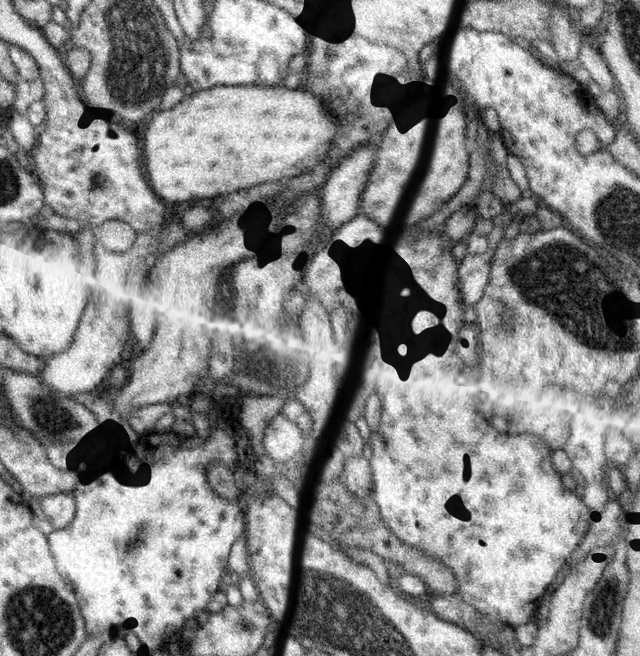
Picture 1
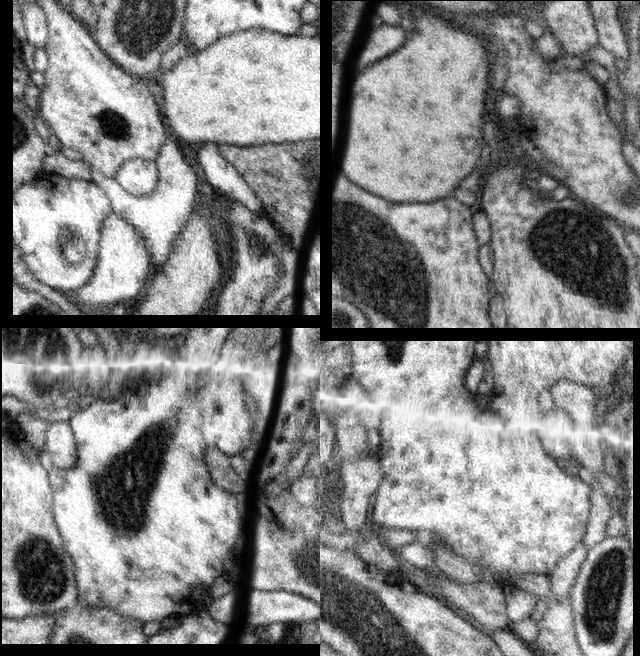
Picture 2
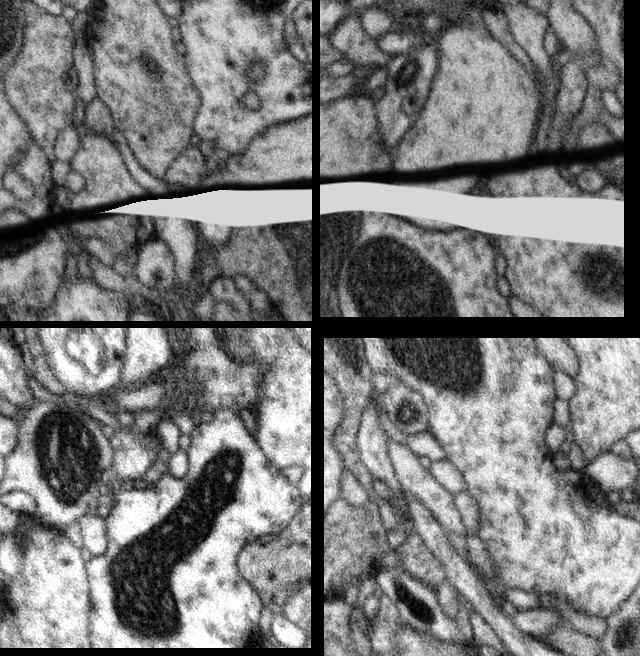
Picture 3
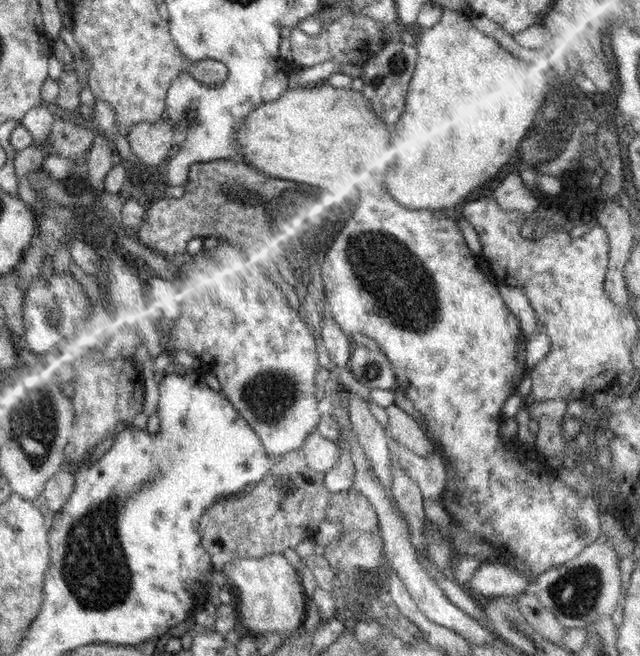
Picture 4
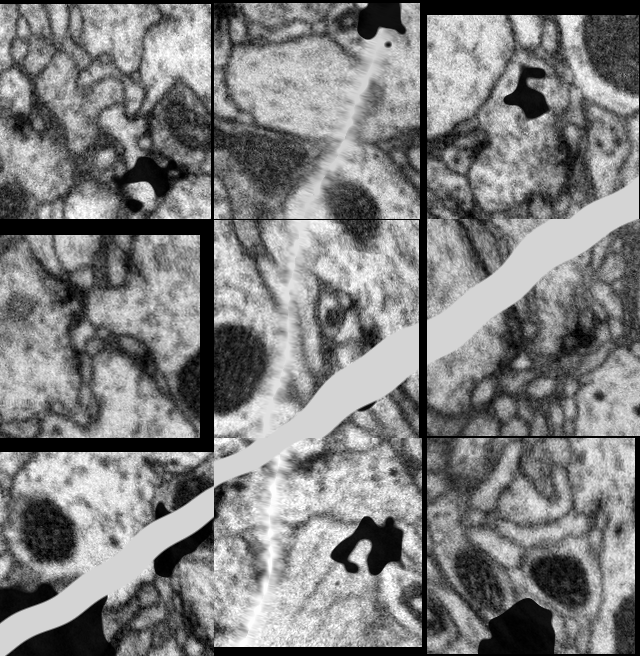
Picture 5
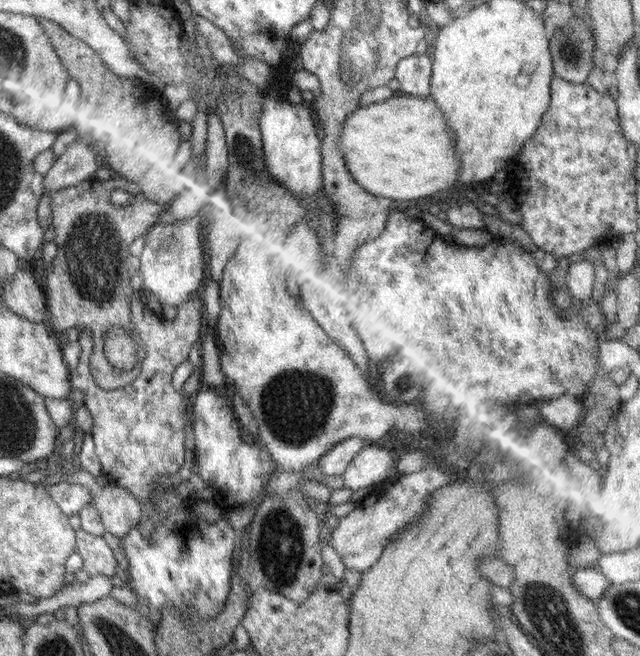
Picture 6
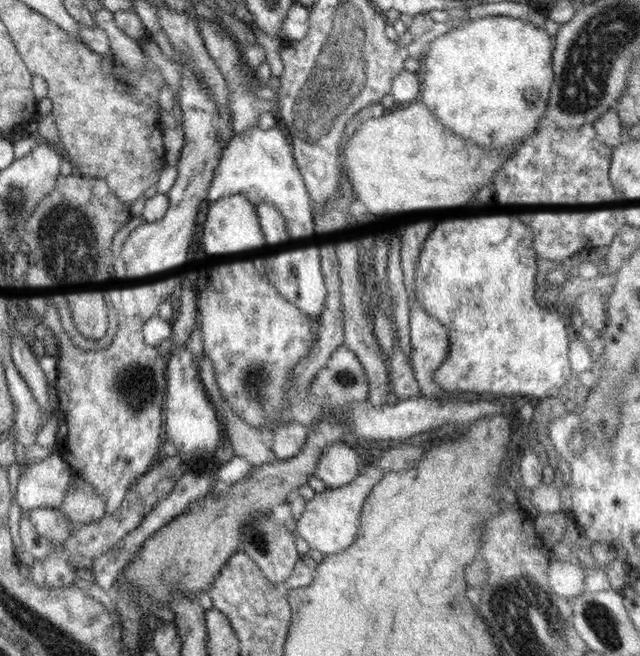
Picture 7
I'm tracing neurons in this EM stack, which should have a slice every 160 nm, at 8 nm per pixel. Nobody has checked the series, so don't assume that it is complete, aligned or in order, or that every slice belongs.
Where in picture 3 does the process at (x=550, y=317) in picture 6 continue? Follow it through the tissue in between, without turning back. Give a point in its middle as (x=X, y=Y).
(x=433, y=303)

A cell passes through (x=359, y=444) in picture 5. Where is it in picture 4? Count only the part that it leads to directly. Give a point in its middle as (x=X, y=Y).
(x=431, y=473)

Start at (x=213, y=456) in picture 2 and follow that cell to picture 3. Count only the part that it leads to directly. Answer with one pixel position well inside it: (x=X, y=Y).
(x=348, y=543)

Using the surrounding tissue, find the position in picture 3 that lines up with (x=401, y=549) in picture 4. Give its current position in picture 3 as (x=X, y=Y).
(x=456, y=590)

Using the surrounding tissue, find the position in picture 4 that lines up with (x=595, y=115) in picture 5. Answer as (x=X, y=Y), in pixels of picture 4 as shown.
(x=639, y=151)

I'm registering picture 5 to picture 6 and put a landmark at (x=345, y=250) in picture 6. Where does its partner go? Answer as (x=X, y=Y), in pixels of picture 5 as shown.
(x=288, y=197)

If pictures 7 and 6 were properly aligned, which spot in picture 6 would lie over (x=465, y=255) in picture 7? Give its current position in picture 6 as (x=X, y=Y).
(x=487, y=268)

